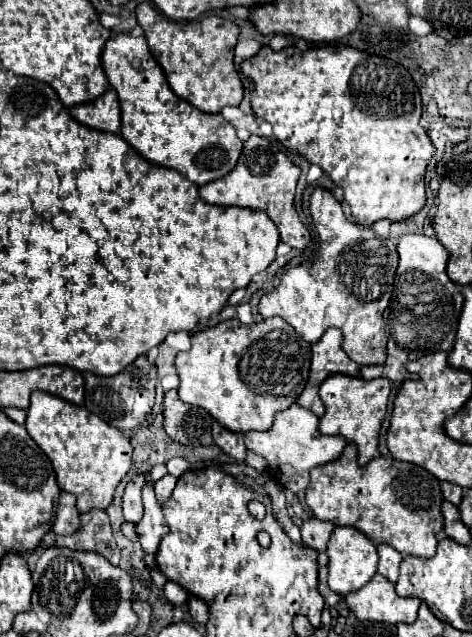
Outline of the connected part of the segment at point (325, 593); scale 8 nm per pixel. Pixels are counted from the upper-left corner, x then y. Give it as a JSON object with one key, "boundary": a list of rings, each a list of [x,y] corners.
{"boundary":[[[319,567],[319,591],[321,591],[321,597],[325,599],[325,605],[327,607],[335,607],[341,615],[347,615],[349,609],[347,609],[347,603],[345,603],[345,597],[333,593],[327,585],[327,567]]]}

